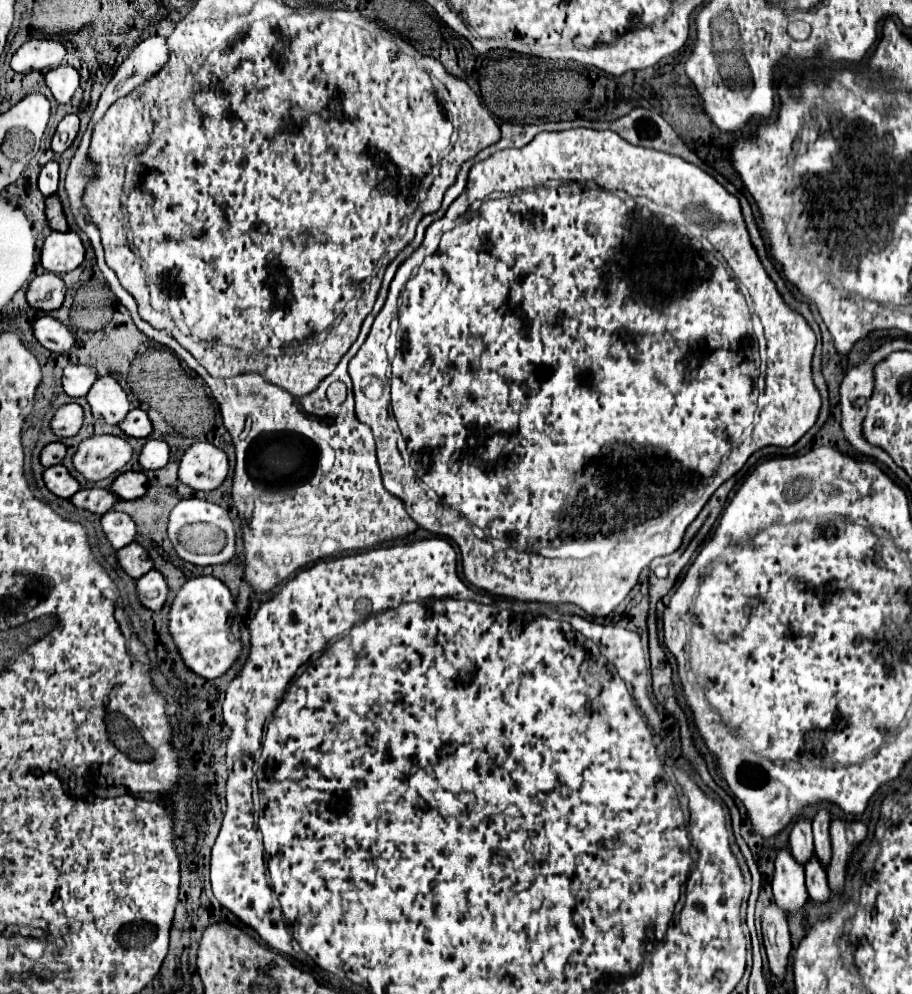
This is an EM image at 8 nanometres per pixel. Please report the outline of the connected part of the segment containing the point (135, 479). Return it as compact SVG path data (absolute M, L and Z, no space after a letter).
M124 472L112 482L110 490L116 492L122 500L142 498L148 490L148 476L144 472Z

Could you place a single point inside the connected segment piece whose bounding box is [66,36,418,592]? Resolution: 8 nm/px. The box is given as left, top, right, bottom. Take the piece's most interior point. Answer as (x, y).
(322, 515)

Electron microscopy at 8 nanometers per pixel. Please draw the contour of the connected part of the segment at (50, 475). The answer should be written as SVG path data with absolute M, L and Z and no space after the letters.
M64 464L46 468L44 482L46 482L48 490L54 492L60 498L72 498L80 490L80 484L76 482L76 478L70 476L70 472L68 472L68 468Z

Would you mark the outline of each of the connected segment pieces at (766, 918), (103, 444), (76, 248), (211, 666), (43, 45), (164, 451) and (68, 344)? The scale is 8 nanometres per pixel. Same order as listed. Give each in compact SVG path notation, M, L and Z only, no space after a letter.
M772 900L764 910L762 910L762 936L764 936L764 948L768 954L770 970L778 978L784 976L786 964L788 964L788 954L790 954L790 932L788 932L788 920L786 912Z
M102 434L86 438L78 446L72 462L86 480L98 482L124 468L130 462L132 452L134 450L126 438Z
M52 232L42 246L42 266L54 274L66 274L84 260L84 246L76 232Z
M214 576L190 578L170 606L170 634L192 672L208 680L224 676L242 654L240 620L232 592Z
M32 38L24 42L12 56L12 70L26 74L32 70L48 70L62 64L66 48L54 38Z
M148 440L140 454L140 464L144 470L164 468L170 460L170 446L162 440Z
M42 316L34 322L34 336L44 348L56 354L70 354L76 346L76 338L70 328L52 316Z

